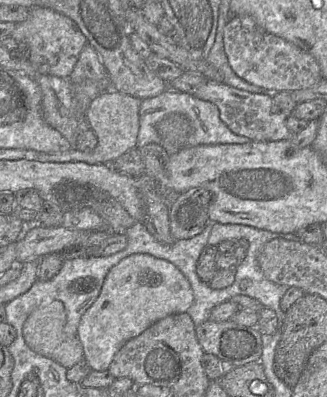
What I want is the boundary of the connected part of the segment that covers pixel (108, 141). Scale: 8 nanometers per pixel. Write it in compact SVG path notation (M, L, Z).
M105 90L89 105L86 112L86 125L91 128L98 144L91 152L84 153L76 148L62 152L39 152L27 150L26 159L40 162L85 162L88 164L112 164L112 162L128 150L137 146L141 100L127 93Z

